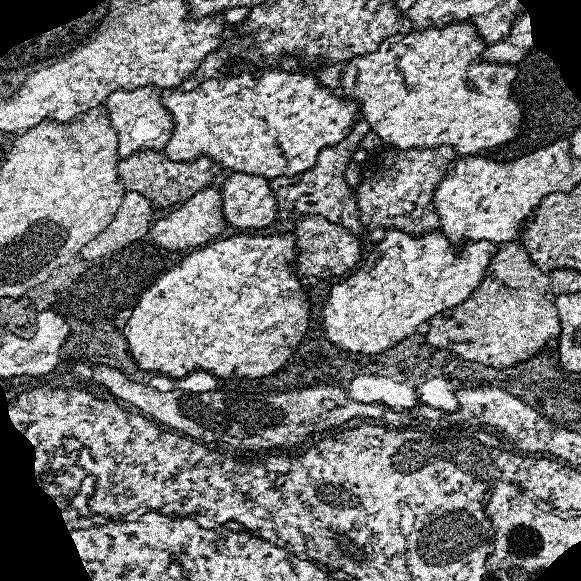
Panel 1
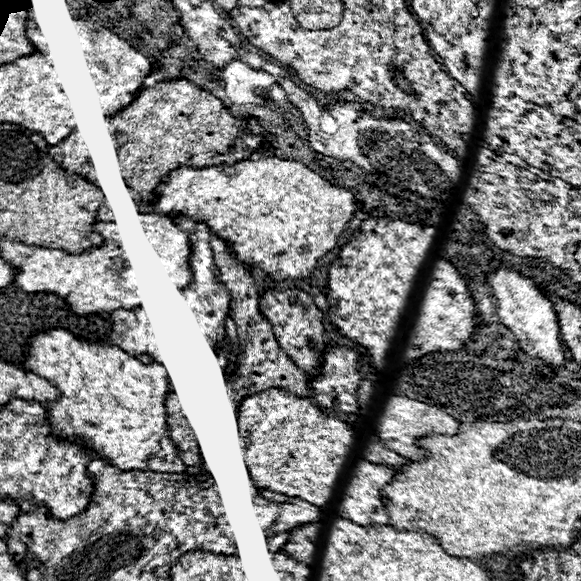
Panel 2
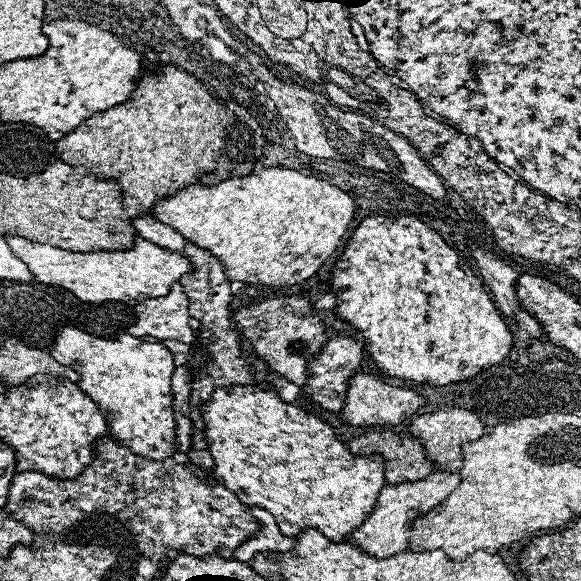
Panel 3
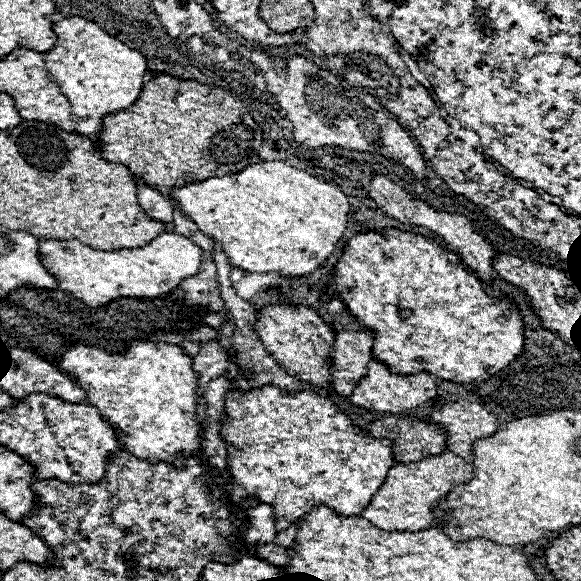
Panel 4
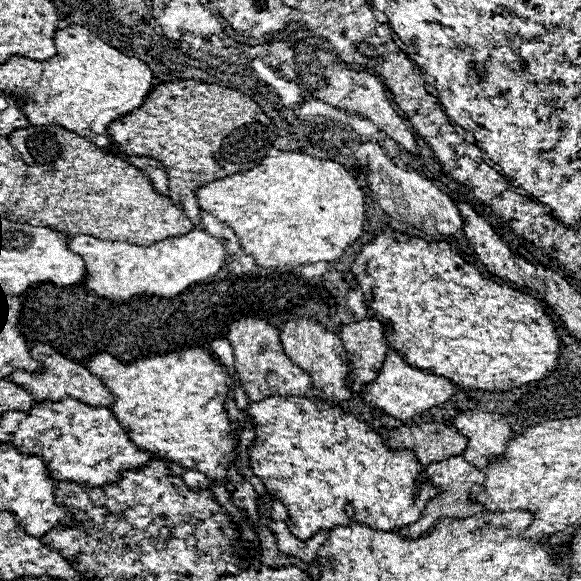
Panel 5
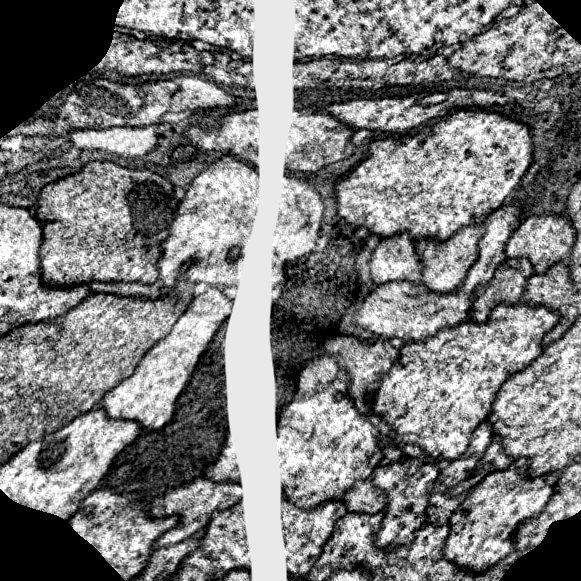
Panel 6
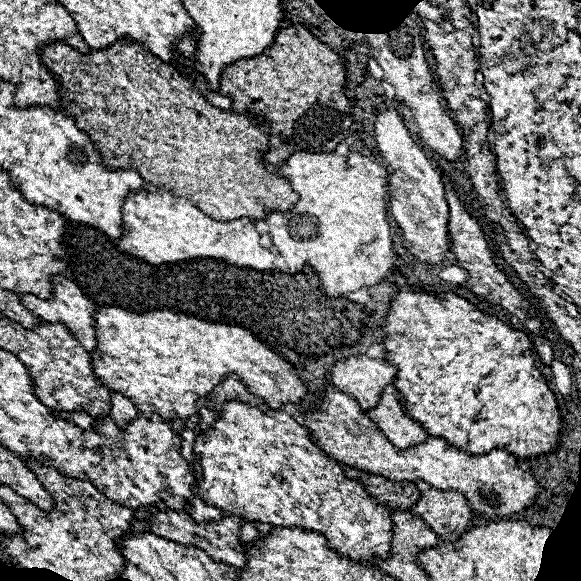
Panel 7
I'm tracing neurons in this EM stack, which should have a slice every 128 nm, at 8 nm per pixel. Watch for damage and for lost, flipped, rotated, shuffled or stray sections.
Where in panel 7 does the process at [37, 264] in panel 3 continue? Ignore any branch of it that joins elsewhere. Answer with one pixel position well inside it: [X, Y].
[159, 228]

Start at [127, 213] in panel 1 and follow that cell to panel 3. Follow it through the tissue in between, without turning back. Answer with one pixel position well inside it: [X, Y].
[444, 434]

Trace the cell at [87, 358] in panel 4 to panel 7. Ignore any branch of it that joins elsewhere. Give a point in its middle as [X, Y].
[162, 361]

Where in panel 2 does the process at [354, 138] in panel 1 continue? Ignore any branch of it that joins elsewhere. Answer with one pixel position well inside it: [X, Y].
[256, 360]

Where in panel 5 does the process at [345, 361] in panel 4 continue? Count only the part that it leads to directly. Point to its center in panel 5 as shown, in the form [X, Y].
[365, 343]

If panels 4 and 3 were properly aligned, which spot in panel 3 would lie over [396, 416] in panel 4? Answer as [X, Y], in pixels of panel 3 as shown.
[398, 427]

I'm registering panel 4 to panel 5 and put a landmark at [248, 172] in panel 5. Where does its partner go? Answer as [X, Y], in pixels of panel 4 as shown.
[241, 174]

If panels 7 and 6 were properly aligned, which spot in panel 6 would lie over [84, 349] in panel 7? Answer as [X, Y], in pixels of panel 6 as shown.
[293, 498]

